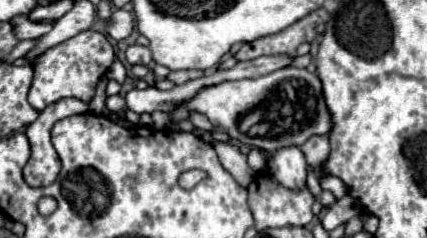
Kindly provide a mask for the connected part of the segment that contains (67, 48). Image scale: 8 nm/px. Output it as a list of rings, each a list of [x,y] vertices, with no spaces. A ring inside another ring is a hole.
[[[82,31],[76,37],[56,45],[50,49],[50,61],[40,61],[40,77],[38,77],[38,61],[34,65],[34,81],[28,93],[28,101],[36,111],[42,111],[46,105],[64,99],[76,97],[82,101],[90,101],[96,91],[98,79],[108,71],[114,61],[114,49],[108,43],[106,35],[98,31]]]

